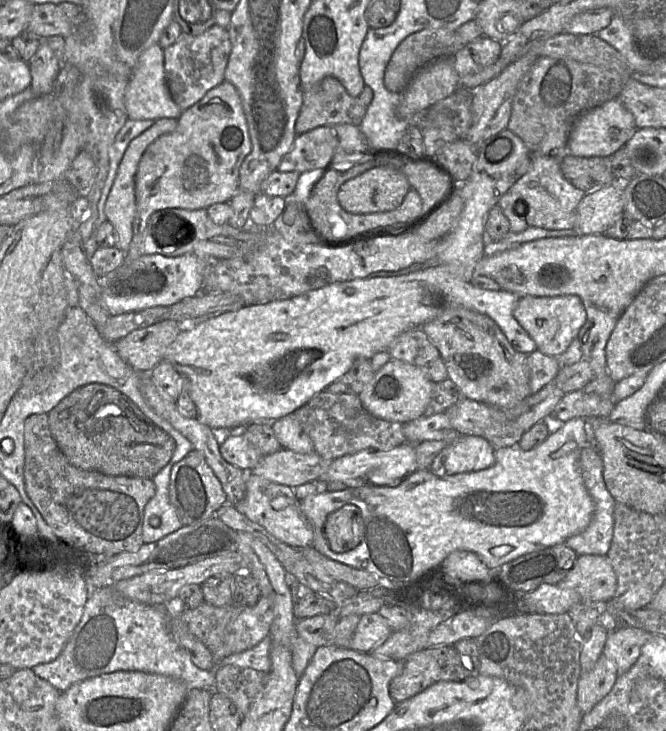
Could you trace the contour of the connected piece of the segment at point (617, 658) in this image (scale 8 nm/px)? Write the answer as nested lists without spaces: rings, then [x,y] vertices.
[[[619,627],[610,632],[602,655],[611,660],[619,674],[627,672],[637,661],[643,645],[650,637],[643,629]]]

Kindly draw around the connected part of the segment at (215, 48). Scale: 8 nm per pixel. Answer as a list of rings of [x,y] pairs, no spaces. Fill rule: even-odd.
[[[216,23],[198,36],[181,33],[164,52],[164,73],[173,101],[182,110],[190,108],[212,88],[225,80],[224,72],[231,50],[227,29]]]

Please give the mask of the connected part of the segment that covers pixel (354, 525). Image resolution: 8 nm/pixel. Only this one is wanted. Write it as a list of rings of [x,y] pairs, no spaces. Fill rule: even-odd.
[[[347,504],[331,513],[323,526],[329,547],[335,553],[345,553],[356,548],[364,533],[360,509]]]

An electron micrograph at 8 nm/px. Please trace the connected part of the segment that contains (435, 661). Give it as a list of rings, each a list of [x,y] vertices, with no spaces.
[[[453,644],[429,647],[410,655],[403,661],[401,673],[390,682],[389,693],[397,704],[421,693],[434,683],[441,681],[460,682],[472,675]]]

